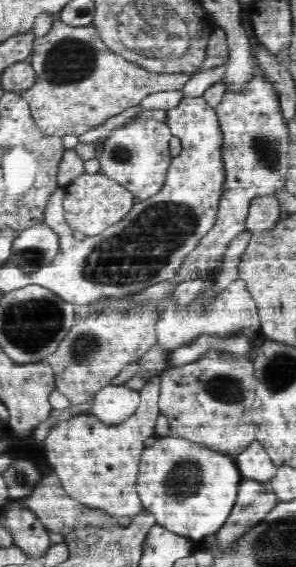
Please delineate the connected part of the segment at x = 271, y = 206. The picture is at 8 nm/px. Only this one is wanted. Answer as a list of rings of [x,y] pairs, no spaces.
[[[266,195],[262,198],[255,198],[251,203],[248,215],[245,219],[246,229],[256,235],[256,233],[264,233],[270,231],[272,225],[276,225],[280,217],[280,205],[275,196]]]

